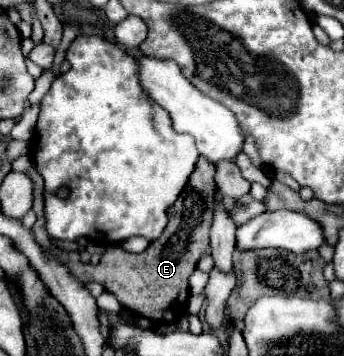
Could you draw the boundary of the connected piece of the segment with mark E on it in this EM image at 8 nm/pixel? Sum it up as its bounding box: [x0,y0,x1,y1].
[24,157,214,323]

